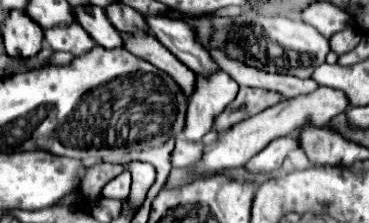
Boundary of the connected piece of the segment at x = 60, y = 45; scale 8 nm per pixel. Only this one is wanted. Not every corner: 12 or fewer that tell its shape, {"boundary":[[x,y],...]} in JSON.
{"boundary":[[78,23],[46,29],[44,41],[54,51],[76,57],[96,45]]}

